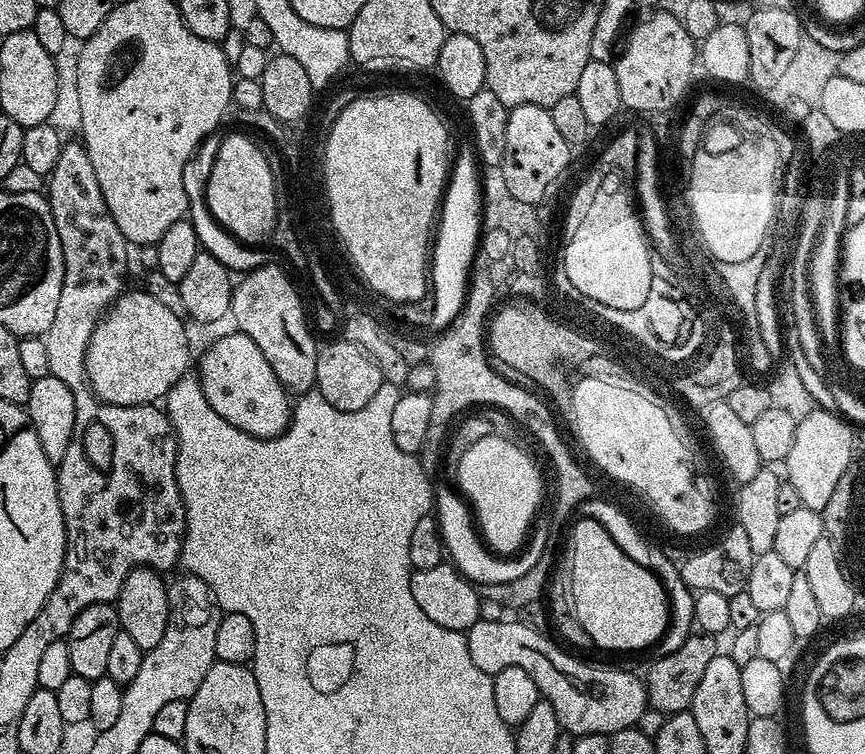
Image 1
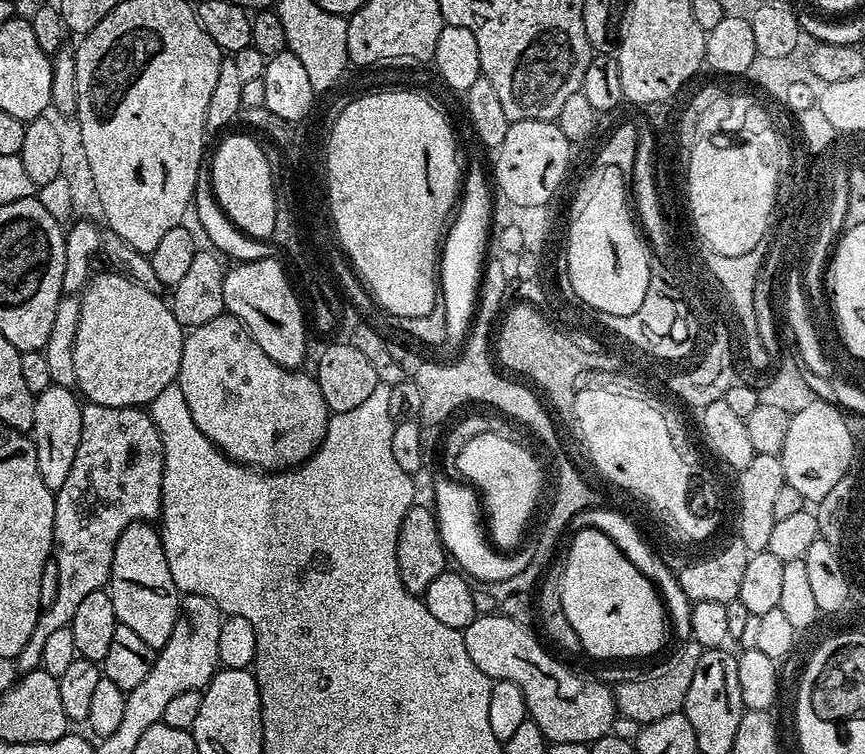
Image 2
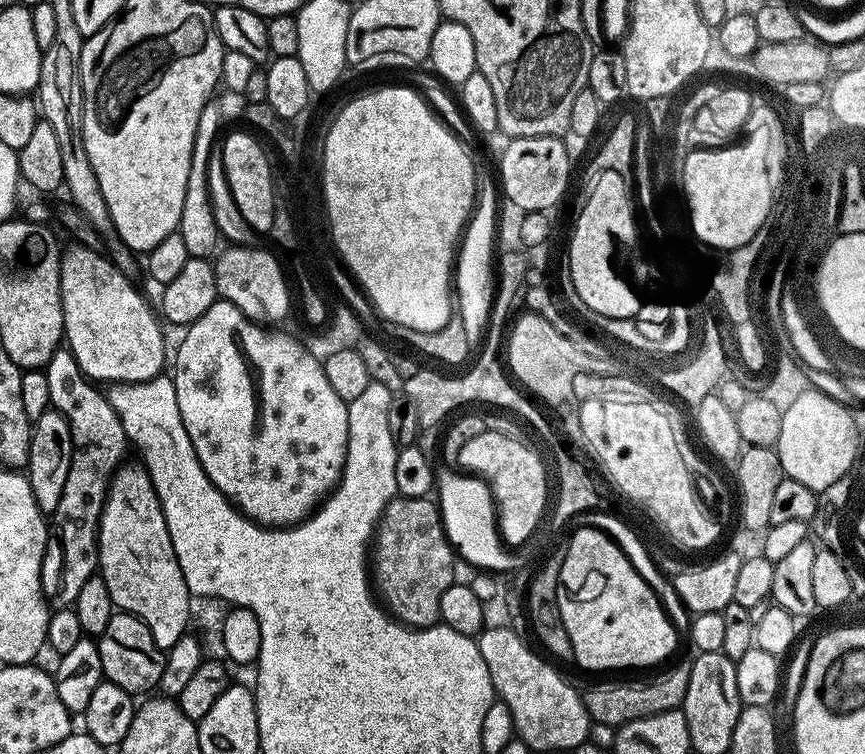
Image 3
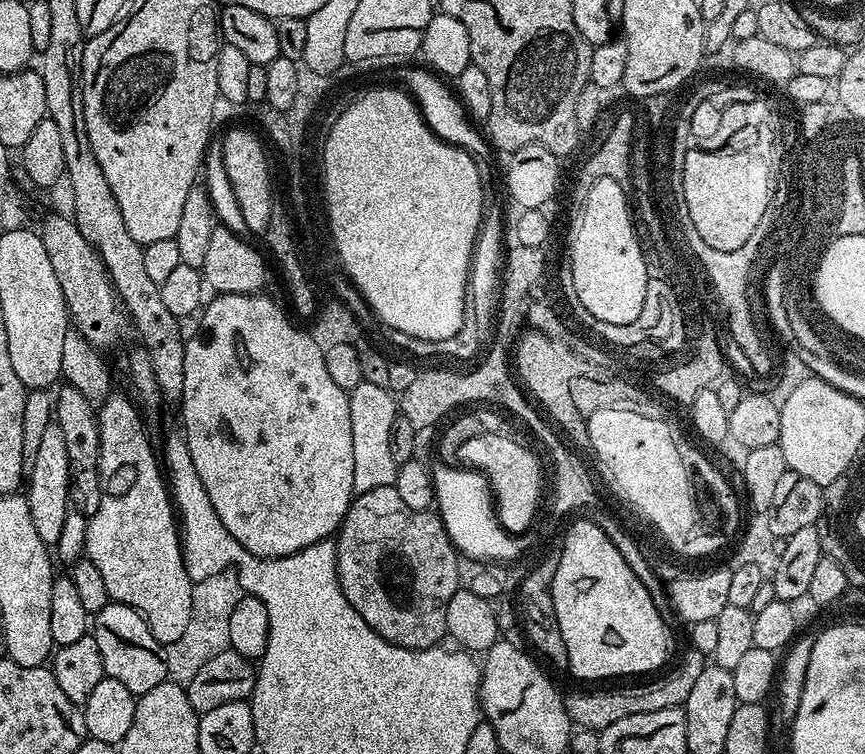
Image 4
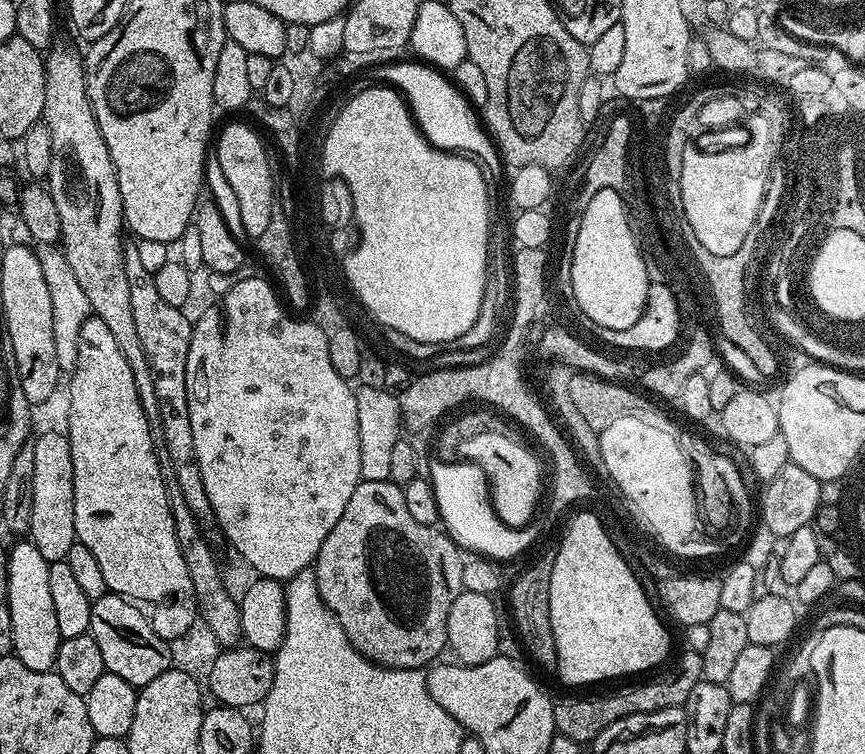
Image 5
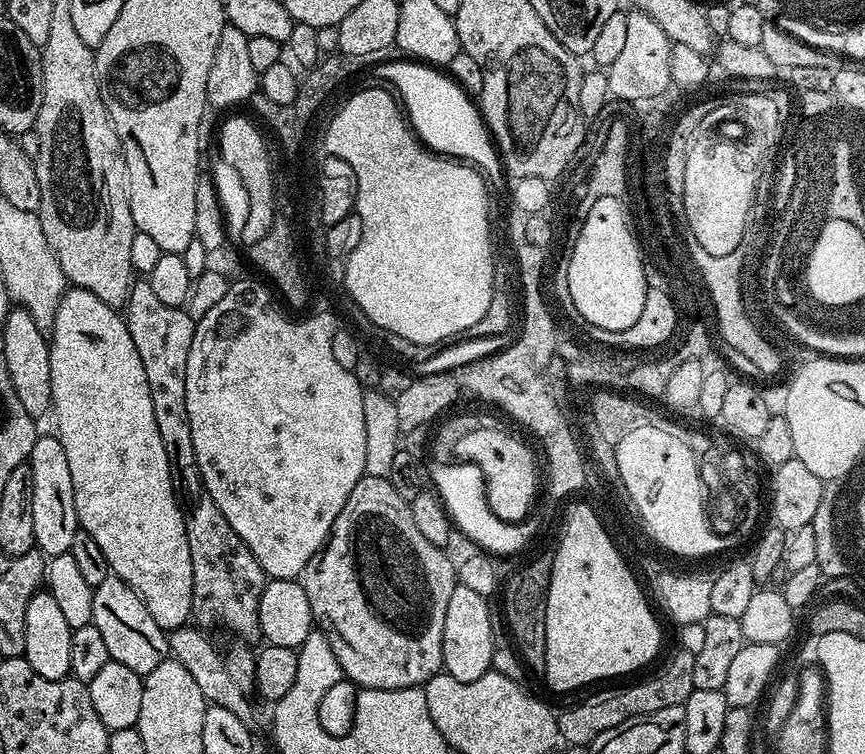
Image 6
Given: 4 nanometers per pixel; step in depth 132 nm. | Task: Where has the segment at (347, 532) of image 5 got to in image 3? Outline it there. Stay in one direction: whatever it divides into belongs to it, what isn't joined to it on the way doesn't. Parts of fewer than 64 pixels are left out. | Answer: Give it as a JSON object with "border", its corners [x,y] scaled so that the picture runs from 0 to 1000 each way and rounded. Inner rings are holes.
{"border":[[[459,656],[450,666],[432,707],[432,775],[457,821],[479,833],[495,833],[505,826],[511,788],[528,768],[523,755],[526,741],[503,662]]]}

